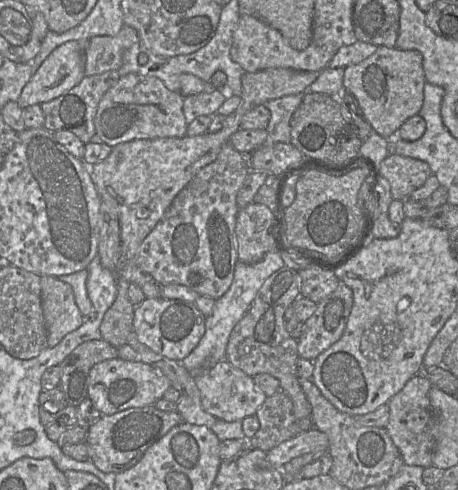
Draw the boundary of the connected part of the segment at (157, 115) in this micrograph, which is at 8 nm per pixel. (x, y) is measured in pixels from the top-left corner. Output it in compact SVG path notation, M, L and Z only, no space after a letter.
M128 73L120 76L101 101L94 118L96 135L111 148L138 139L183 137L187 126L183 114L184 97L170 91L155 76Z

